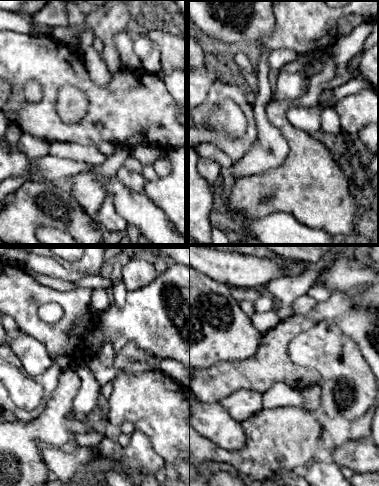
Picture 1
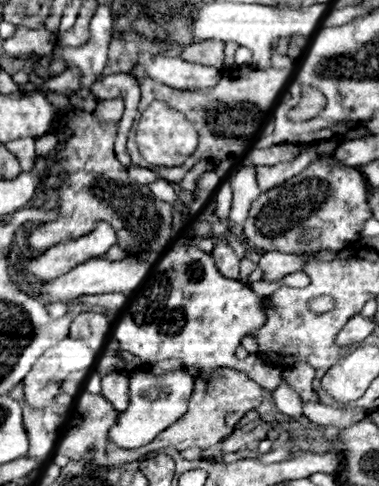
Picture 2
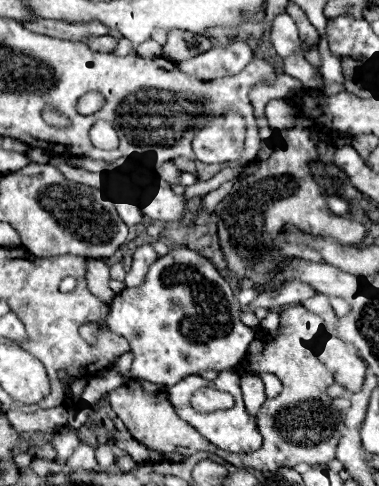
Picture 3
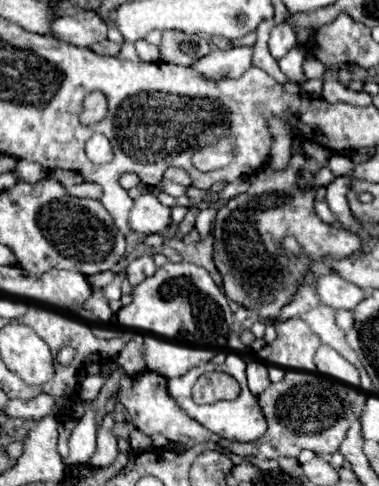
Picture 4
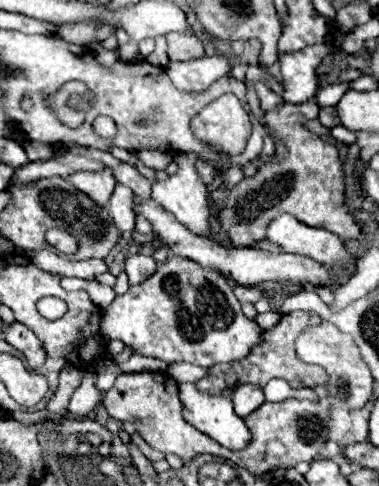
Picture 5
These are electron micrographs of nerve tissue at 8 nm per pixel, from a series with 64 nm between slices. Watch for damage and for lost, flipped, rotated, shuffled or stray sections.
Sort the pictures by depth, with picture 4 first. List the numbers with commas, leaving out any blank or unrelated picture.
4, 3, 2, 5, 1

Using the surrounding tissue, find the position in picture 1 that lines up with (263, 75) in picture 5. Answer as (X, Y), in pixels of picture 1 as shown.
(261, 77)

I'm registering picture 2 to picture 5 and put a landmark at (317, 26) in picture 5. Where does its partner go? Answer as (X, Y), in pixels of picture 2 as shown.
(65, 28)

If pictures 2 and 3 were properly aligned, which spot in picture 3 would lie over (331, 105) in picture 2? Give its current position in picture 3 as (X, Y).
(34, 112)

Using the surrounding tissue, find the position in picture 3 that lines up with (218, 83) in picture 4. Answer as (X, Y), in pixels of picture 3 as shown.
(220, 75)

